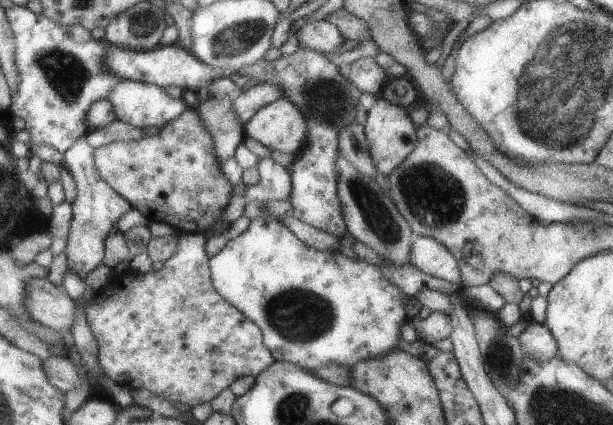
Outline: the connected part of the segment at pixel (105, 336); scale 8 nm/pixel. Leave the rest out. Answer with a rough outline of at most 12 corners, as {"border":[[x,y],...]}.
{"border":[[202,233],[84,312],[100,368],[210,402],[275,360]]}

